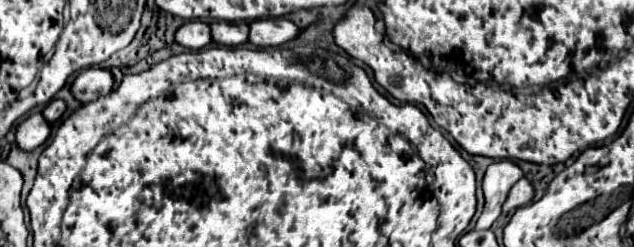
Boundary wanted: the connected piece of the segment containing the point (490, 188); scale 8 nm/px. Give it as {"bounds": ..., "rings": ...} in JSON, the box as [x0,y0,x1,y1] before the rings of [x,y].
{"bounds":[474,160,522,230],"rings":[[[510,160],[492,162],[486,168],[486,174],[482,178],[484,210],[482,210],[482,216],[476,220],[474,230],[486,230],[492,226],[492,222],[500,216],[500,208],[502,208],[502,202],[506,200],[506,194],[520,178],[522,178],[522,170]]]}

